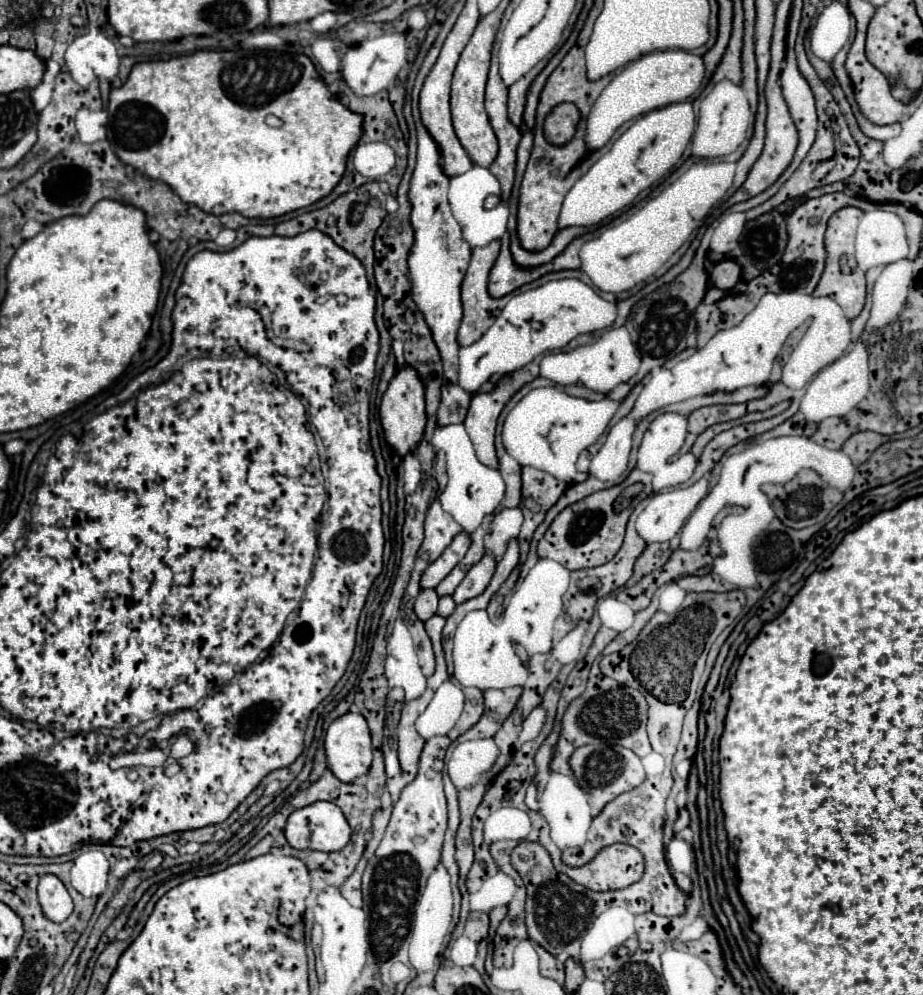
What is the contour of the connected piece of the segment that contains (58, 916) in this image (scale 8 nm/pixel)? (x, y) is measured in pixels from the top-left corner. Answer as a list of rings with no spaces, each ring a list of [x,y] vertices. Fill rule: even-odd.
[[[44,875],[38,883],[37,894],[42,911],[50,921],[62,923],[70,917],[74,909],[72,897],[56,875]]]

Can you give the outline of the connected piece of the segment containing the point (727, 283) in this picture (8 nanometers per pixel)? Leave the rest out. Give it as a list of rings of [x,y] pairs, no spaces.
[[[724,259],[724,261],[714,265],[714,269],[710,273],[710,281],[718,289],[730,291],[740,281],[740,275],[742,275],[740,265],[736,261],[732,261],[732,259]]]

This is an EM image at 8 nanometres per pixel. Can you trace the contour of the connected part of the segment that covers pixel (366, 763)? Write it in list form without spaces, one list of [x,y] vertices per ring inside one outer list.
[[[344,713],[342,717],[334,719],[326,731],[324,737],[326,757],[330,771],[344,783],[354,783],[360,775],[368,773],[372,765],[372,745],[370,745],[370,731],[366,725],[366,719],[360,713]]]

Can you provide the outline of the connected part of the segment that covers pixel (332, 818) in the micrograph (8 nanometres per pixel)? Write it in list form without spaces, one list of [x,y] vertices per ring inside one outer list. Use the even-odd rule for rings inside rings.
[[[316,801],[304,809],[296,809],[290,813],[288,823],[284,827],[284,837],[294,849],[316,849],[316,851],[340,851],[348,841],[350,841],[350,825],[340,811],[338,805],[330,801]]]

